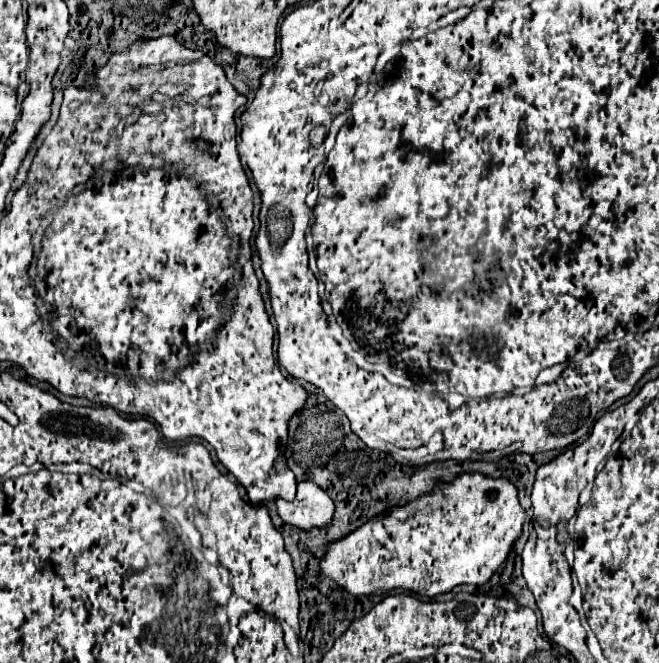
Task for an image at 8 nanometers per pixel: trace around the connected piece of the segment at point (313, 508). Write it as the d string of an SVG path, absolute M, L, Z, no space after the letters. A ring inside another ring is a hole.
M312 481L298 483L296 499L294 501L276 501L276 507L278 507L278 515L282 517L284 523L288 523L292 527L298 527L298 529L302 529L306 533L312 531L314 527L318 527L318 529L328 527L332 523L332 517L334 517L334 501L330 499L330 495L326 491L322 491Z

